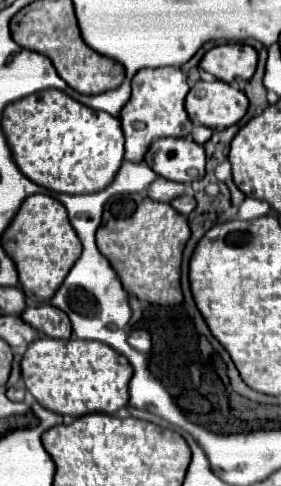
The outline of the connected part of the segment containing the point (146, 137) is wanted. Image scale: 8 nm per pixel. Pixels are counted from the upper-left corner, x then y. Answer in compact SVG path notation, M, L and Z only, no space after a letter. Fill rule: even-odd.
M154 68L140 70L132 78L132 96L120 112L122 130L126 136L126 160L142 162L150 144L158 138L186 138L190 134L190 118L184 108L184 98L190 86L186 76L178 68ZM180 94L180 96L168 96Z

